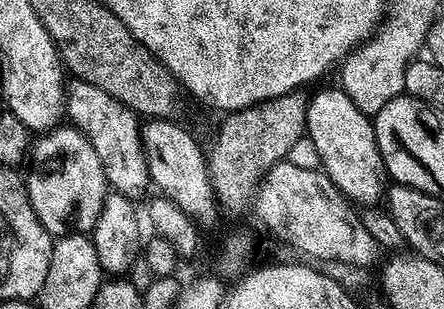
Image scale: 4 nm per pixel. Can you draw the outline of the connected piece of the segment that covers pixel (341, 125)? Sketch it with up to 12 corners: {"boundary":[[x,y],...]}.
{"boundary":[[341,87],[307,99],[321,171],[362,206],[383,199],[371,117]]}

